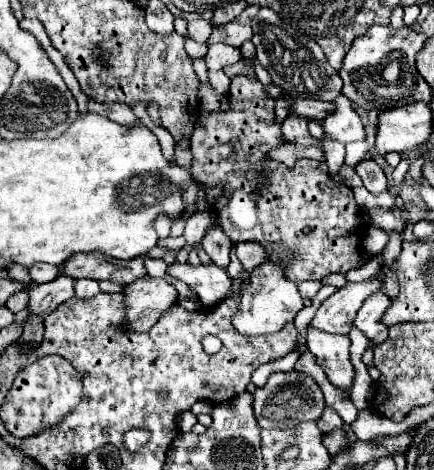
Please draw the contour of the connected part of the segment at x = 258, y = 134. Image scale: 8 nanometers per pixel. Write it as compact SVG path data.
M242 75L240 79L232 79L230 92L230 110L226 112L212 112L210 118L198 120L192 132L192 174L196 182L204 186L224 186L218 202L218 226L230 236L230 240L236 242L260 242L266 246L268 258L276 258L284 250L294 250L300 260L294 260L286 274L296 280L320 280L326 278L332 272L346 274L350 268L358 268L362 262L362 218L360 208L356 206L356 200L352 196L350 188L338 188L334 186L326 160L310 160L302 158L292 168L284 164L270 164L264 160L266 150L282 142L280 124L274 120L274 98L270 98L264 92L264 86L250 76Z

